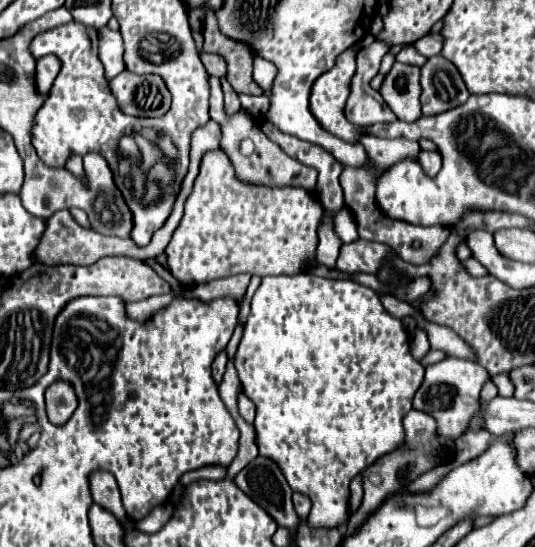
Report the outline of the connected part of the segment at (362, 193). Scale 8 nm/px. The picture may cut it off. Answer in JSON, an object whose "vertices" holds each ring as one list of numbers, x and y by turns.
{"vertices":[[344,170,340,176,340,184,344,190,344,204,352,212,358,234,362,240,382,242,398,252,398,256,410,264,426,264,430,262,438,250,440,244,444,244,450,236,450,228,446,226,414,226,402,220,392,220,384,216,384,212,376,206,374,194,376,194,376,180,372,178,370,170]]}

